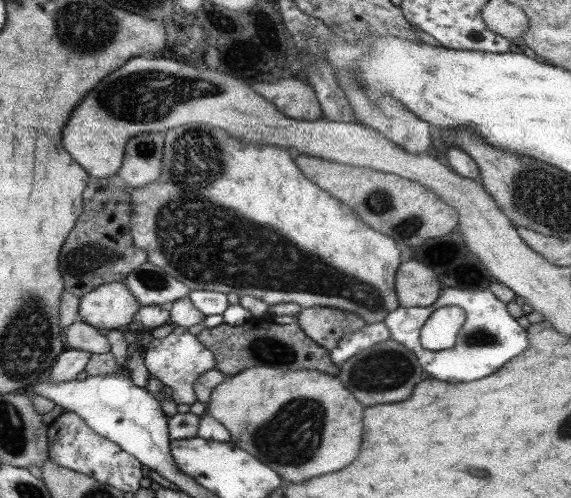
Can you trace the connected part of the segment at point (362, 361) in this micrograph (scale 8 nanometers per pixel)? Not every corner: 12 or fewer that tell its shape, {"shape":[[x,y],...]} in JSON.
{"shape":[[387,339],[357,351],[337,378],[364,408],[405,400],[423,380]]}

